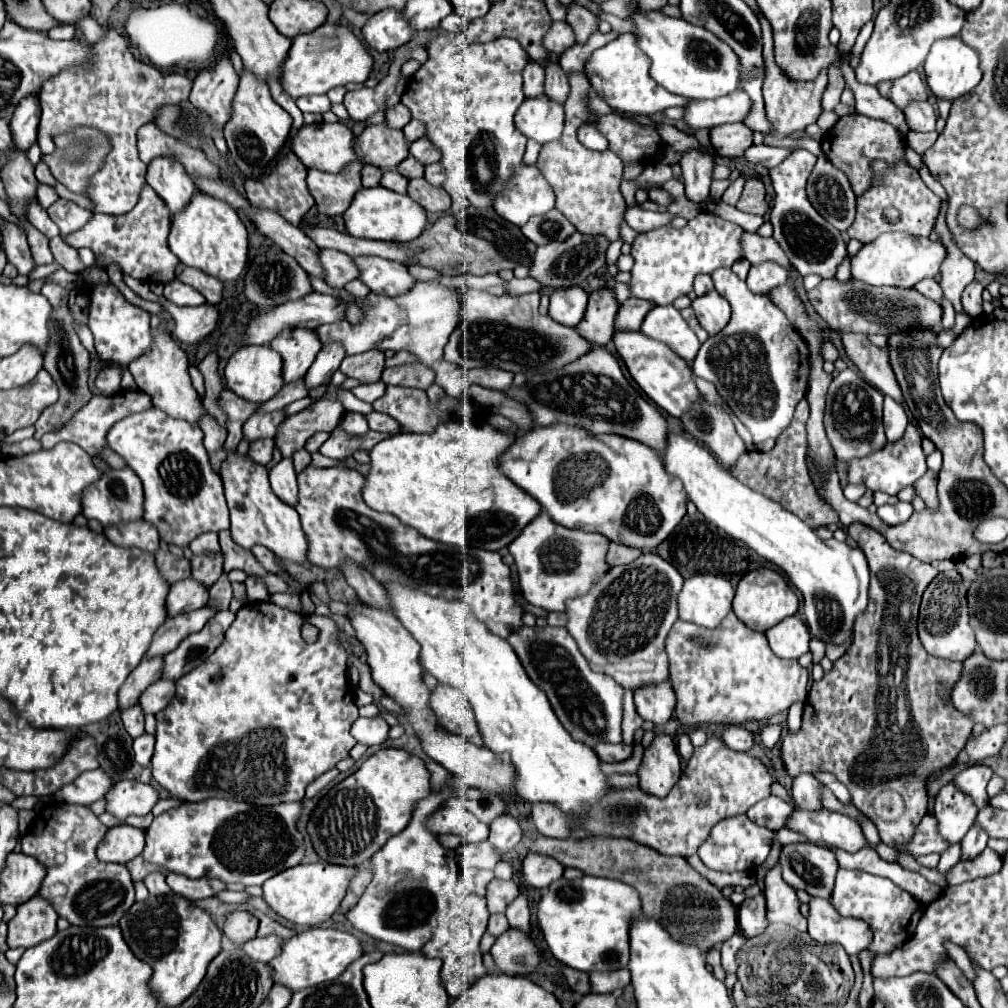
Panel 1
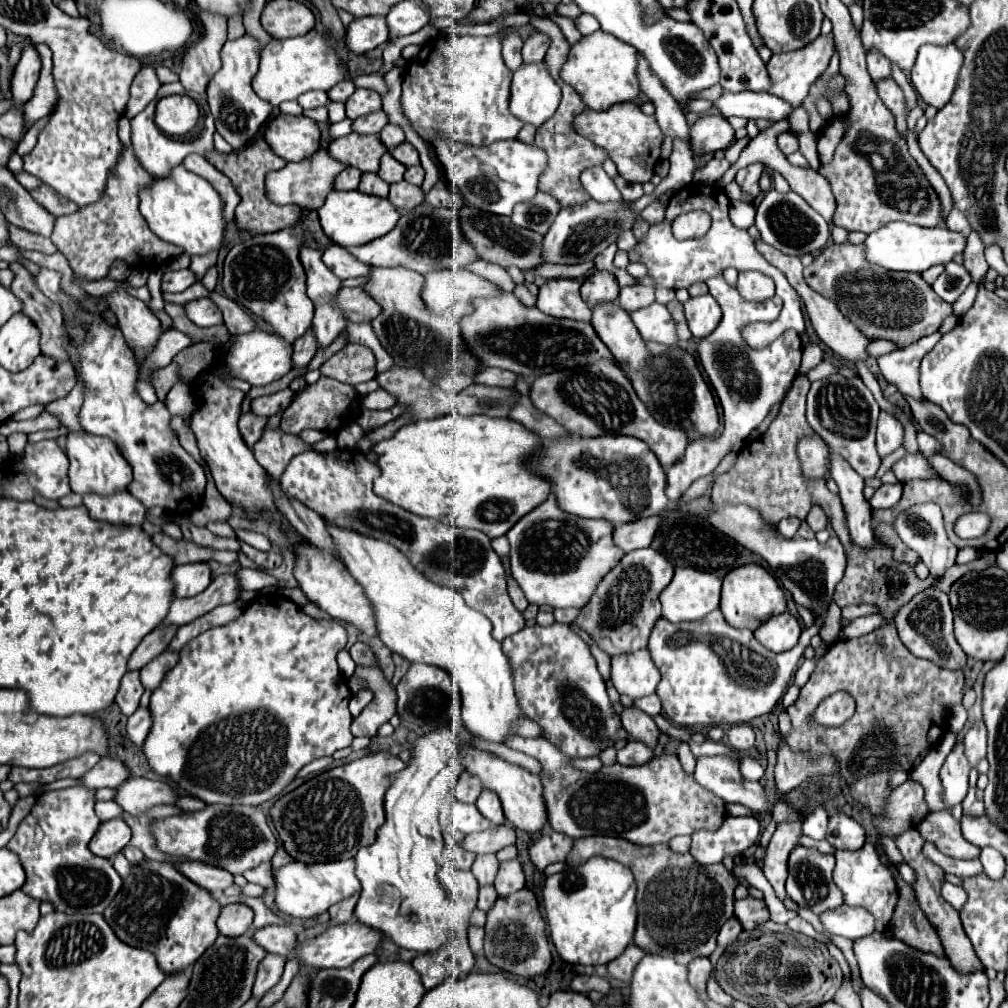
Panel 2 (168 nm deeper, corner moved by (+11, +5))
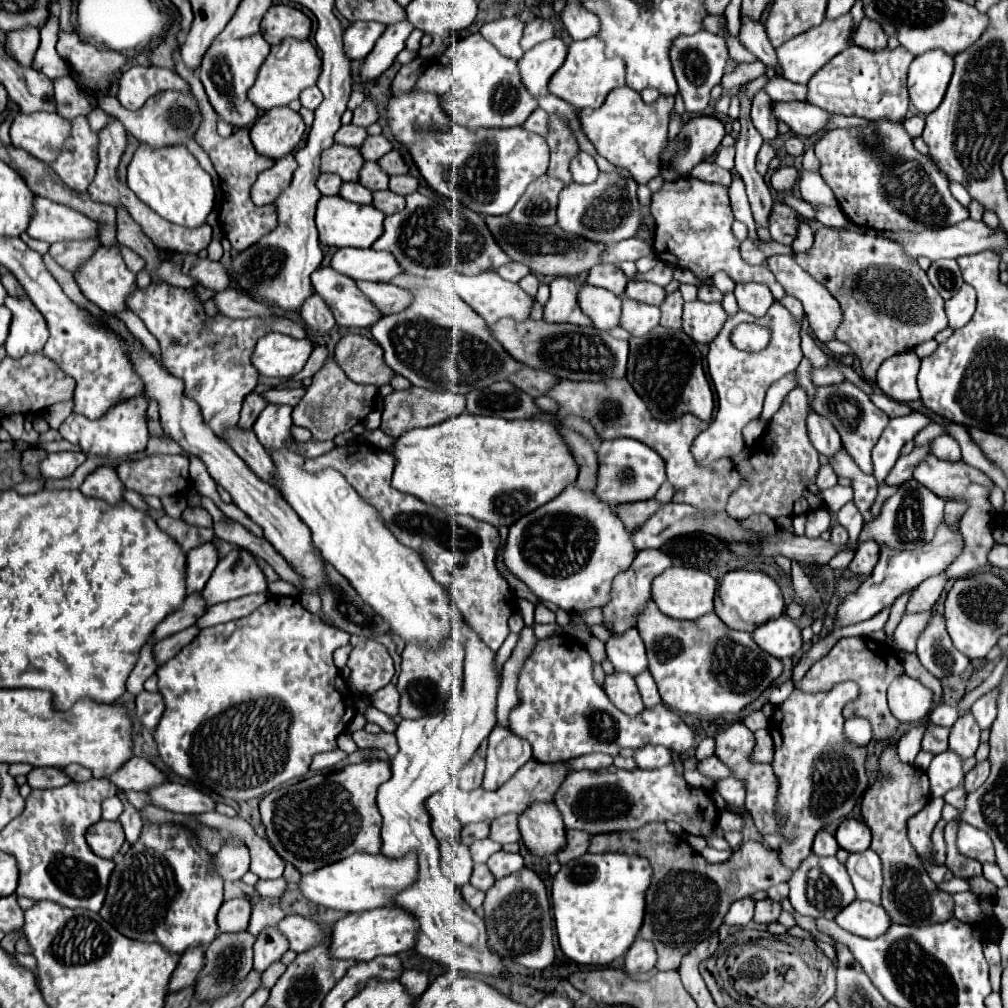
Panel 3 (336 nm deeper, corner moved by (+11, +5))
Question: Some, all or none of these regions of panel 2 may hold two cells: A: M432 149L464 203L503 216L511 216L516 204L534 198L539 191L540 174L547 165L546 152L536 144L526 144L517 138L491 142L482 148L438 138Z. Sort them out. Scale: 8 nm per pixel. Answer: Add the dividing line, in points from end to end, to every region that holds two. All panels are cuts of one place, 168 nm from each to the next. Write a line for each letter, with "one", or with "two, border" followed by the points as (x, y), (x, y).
A: one

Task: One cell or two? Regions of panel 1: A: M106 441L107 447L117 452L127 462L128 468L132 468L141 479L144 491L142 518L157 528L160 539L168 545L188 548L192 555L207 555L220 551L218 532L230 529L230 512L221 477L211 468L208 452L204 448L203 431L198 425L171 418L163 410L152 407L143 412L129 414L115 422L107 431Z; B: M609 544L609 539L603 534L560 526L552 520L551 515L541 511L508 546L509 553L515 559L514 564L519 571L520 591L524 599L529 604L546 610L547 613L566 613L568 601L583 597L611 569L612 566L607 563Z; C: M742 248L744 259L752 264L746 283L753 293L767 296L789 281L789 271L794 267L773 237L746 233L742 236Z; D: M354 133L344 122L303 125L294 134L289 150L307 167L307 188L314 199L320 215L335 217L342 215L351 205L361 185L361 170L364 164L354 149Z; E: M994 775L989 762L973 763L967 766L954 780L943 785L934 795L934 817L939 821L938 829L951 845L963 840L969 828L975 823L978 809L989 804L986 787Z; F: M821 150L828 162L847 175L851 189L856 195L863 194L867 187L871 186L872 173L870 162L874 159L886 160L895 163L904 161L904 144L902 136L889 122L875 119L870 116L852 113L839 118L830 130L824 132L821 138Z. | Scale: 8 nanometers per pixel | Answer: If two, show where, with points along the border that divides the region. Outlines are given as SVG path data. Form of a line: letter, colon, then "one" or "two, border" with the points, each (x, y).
A: two, border (217, 533), (215, 531), (201, 533), (188, 547)
B: one
C: two, border (752, 265), (770, 260), (778, 263), (788, 271)
D: two, border (359, 161), (349, 161), (335, 172), (323, 171), (315, 167), (308, 169)
E: two, border (952, 780), (964, 792), (970, 795), (977, 809)
F: one

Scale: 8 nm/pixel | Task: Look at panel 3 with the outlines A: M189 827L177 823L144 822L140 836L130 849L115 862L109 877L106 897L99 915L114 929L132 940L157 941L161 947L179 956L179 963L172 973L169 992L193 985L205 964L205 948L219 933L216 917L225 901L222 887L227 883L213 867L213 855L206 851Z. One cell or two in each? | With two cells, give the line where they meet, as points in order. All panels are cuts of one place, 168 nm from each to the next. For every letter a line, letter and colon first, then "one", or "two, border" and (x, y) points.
A: two, border (204, 948), (201, 945), (186, 948), (178, 955)

